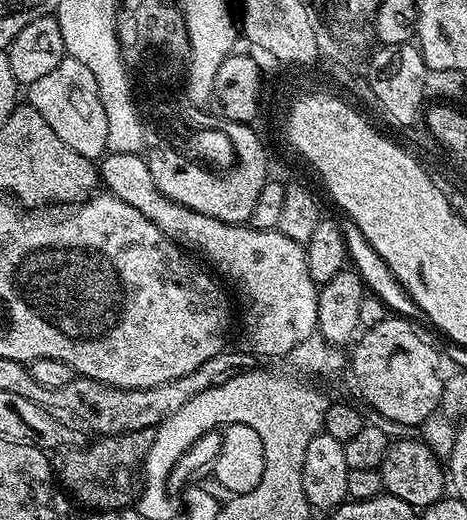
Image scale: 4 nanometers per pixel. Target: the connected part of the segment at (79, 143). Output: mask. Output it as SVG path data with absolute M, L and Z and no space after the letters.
M64 58L52 72L46 73L46 77L27 84L26 91L28 91L27 106L38 109L38 113L42 113L42 117L46 120L46 125L50 125L50 129L54 129L54 133L58 133L58 137L62 137L62 141L66 141L66 145L74 149L74 153L82 153L82 157L96 161L108 151L106 109L102 109L98 81L94 81L94 73L90 73L90 69L82 65L82 61Z

